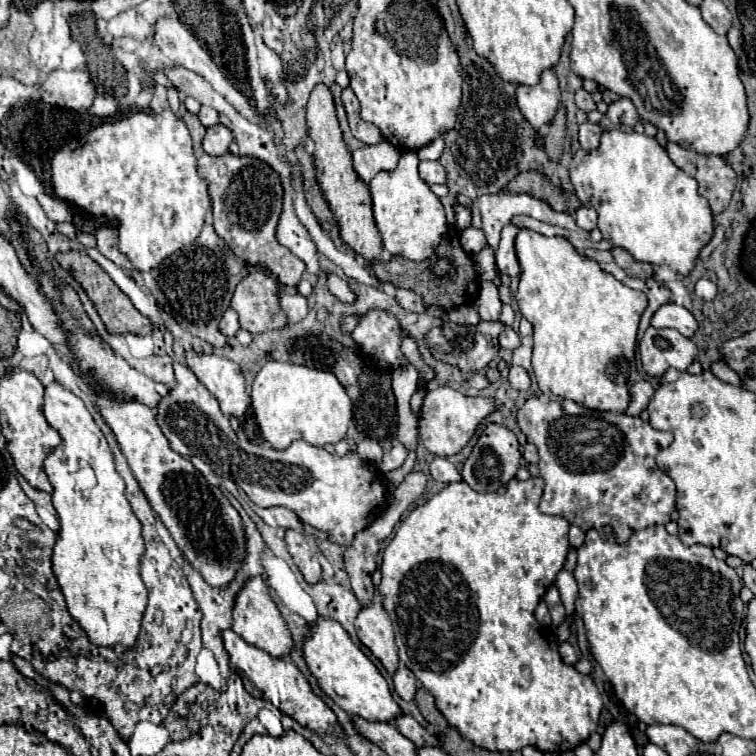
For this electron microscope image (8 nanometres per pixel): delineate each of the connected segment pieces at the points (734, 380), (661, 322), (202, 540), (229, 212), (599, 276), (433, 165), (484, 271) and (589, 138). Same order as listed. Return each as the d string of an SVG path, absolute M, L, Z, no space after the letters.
M716 361L716 363L712 365L712 373L714 373L718 379L722 379L722 381L726 381L726 383L730 383L730 385L736 385L736 387L742 385L740 377L738 377L724 361Z
M666 303L652 317L652 327L672 327L680 331L684 337L692 337L698 329L698 321L694 315L676 303Z
M86 381L86 387L102 417L114 431L136 481L182 551L184 559L204 577L208 585L226 587L234 581L246 559L246 529L238 511L230 505L228 497L218 487L212 487L186 457L170 449L170 443L156 423L152 409L136 399L118 399L98 381Z
M204 153L198 159L198 173L208 183L214 207L214 229L228 243L228 247L232 247L240 259L252 265L266 265L278 275L282 283L296 287L304 275L306 265L302 259L292 255L290 249L276 241L276 225L282 215L284 197L280 175L260 159L232 153L224 153L220 157Z
M520 229L514 245L522 269L516 301L522 317L526 317L534 327L532 367L540 391L552 401L572 399L588 409L624 413L630 403L630 383L638 381L634 359L636 333L640 317L648 307L648 297L642 291L626 287L600 269L596 261L578 253L566 237L544 237L532 229Z
M422 161L420 163L420 177L428 183L446 183L446 171L440 165L440 161Z
M484 245L478 255L474 255L476 269L482 281L492 281L496 275L496 265L494 265L494 249L490 245Z
M582 123L580 125L580 147L582 149L596 149L598 143L600 143L600 135L602 135L602 129L600 125L594 125L594 123Z

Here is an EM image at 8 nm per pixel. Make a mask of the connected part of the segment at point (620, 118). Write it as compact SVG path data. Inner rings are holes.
M618 99L618 101L610 103L608 111L606 111L606 117L616 125L624 123L624 125L630 125L630 127L634 127L640 121L640 117L636 113L636 107L630 99Z

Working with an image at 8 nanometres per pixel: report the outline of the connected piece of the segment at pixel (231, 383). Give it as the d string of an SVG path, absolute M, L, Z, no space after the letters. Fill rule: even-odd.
M188 351L186 359L200 383L218 399L222 413L226 417L244 417L250 407L250 397L246 393L242 369L220 355L198 355Z

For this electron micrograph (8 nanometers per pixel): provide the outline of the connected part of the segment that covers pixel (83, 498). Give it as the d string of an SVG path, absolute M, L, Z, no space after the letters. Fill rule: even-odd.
M52 383L46 387L44 395L44 417L62 437L62 443L54 447L52 453L44 459L44 471L54 487L52 505L60 519L60 533L52 555L54 575L66 597L70 615L80 623L80 627L84 627L94 645L114 647L116 643L122 643L124 647L132 647L138 637L140 621L148 601L148 591L140 577L140 559L146 551L142 523L130 507L124 479L114 467L112 449L82 399L60 383ZM84 469L92 471L92 479L84 479Z

